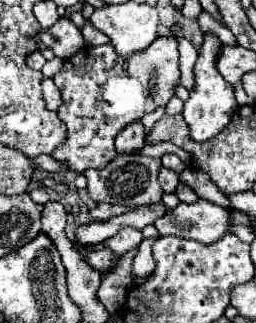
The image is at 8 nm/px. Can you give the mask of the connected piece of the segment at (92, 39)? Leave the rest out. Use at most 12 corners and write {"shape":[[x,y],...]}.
{"shape":[[90,21],[82,31],[86,45],[104,45],[108,37]]}

